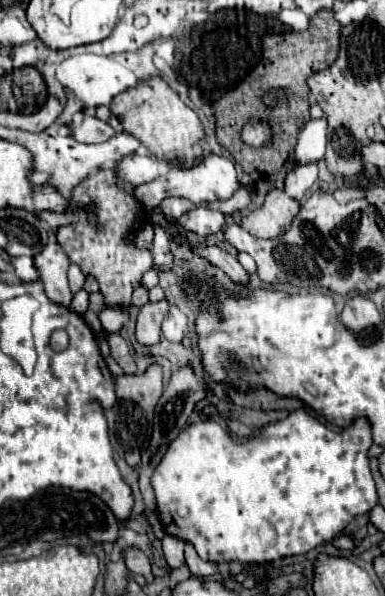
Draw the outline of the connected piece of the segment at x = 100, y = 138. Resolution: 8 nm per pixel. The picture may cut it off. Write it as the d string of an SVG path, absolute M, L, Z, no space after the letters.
M84 116L82 126L76 128L72 136L78 142L106 142L110 136L114 136L114 128L94 116Z

